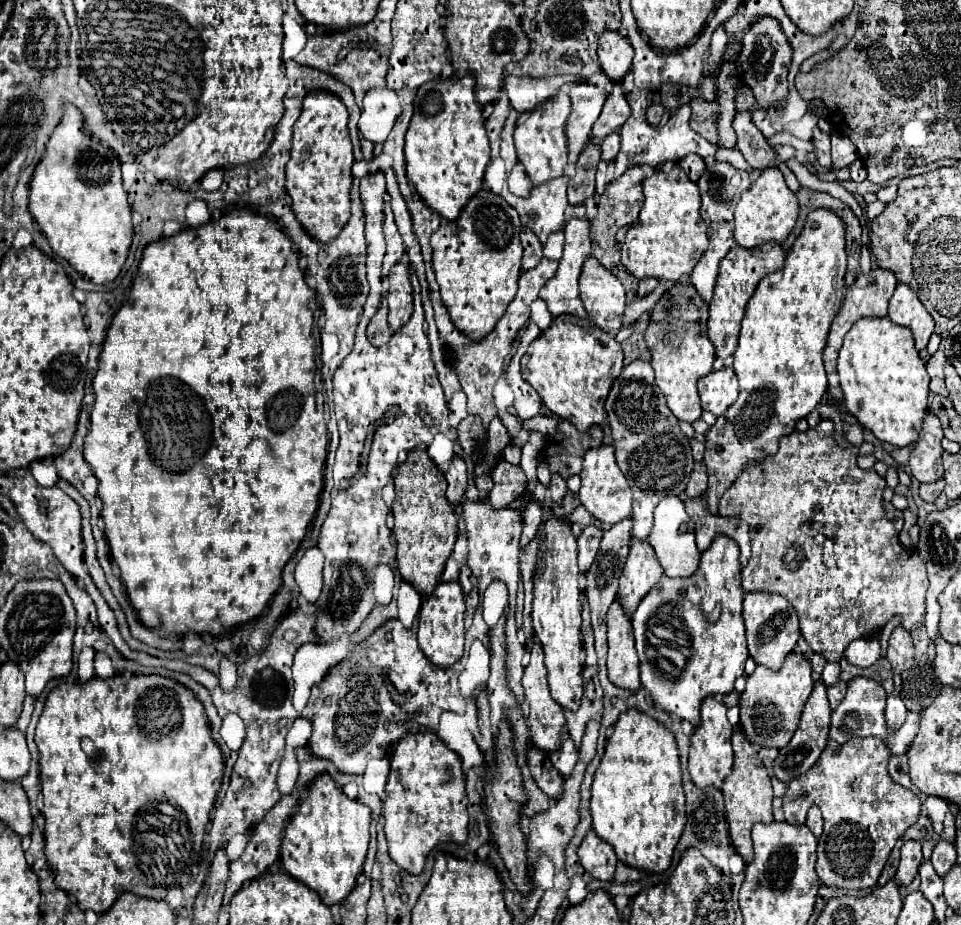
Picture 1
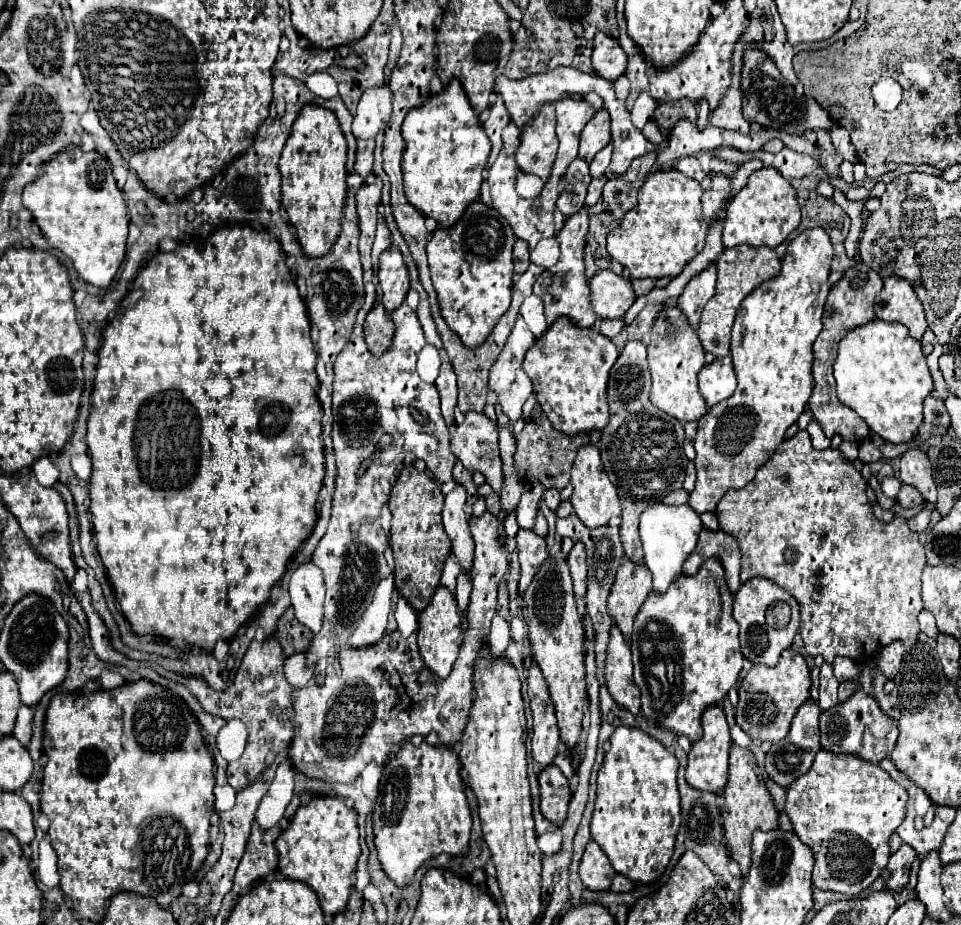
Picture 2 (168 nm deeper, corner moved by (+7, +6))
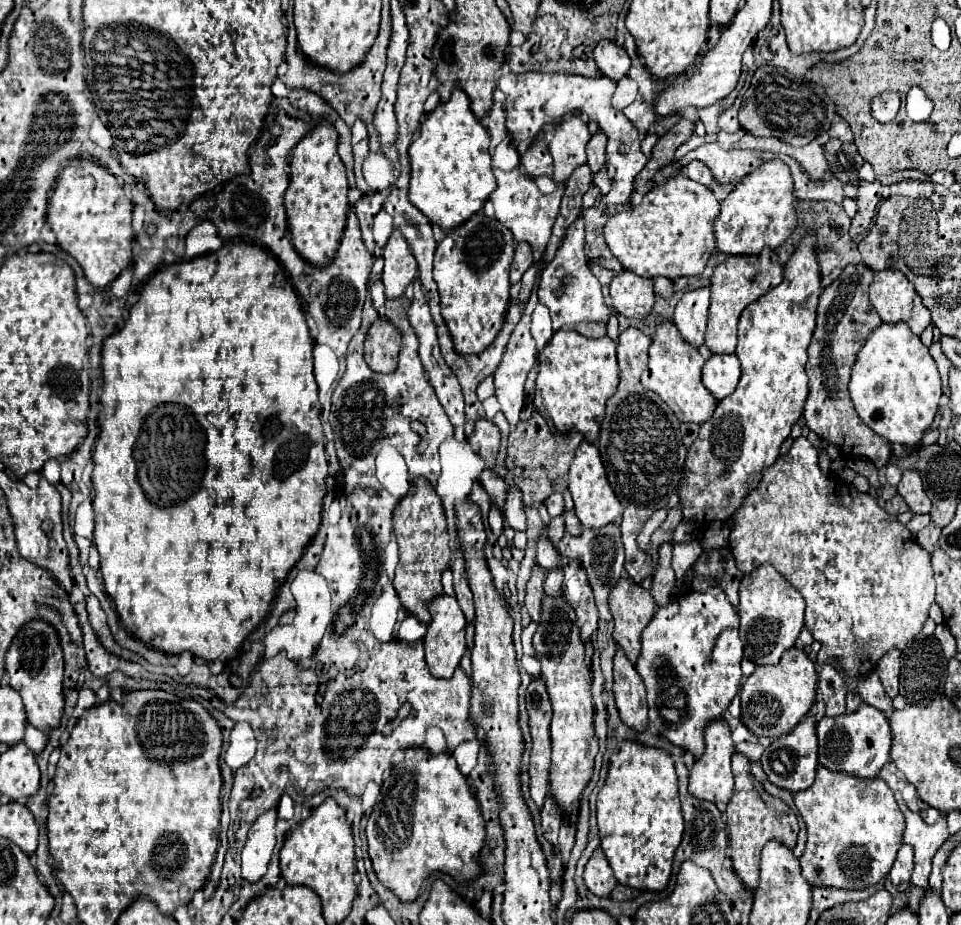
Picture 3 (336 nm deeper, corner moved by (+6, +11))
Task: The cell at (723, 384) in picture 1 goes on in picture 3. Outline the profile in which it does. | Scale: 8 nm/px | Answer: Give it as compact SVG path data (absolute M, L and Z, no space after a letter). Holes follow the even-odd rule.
M711 355L703 365L703 385L721 401L739 383L739 359L735 355Z

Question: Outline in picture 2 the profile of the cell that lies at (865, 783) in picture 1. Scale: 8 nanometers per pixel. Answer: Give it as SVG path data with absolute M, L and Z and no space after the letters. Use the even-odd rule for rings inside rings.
M820 750L812 768L788 786L786 814L790 816L798 838L812 850L814 870L812 884L820 890L842 892L848 898L864 892L888 866L890 834L902 824L906 814L908 792L894 782L878 764L864 762L852 754L832 754Z

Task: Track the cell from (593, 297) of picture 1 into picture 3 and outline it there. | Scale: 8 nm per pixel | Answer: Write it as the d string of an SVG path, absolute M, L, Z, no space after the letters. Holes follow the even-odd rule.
M621 271L609 283L609 299L615 313L629 319L643 319L651 313L651 307L655 303L653 281L631 271Z

